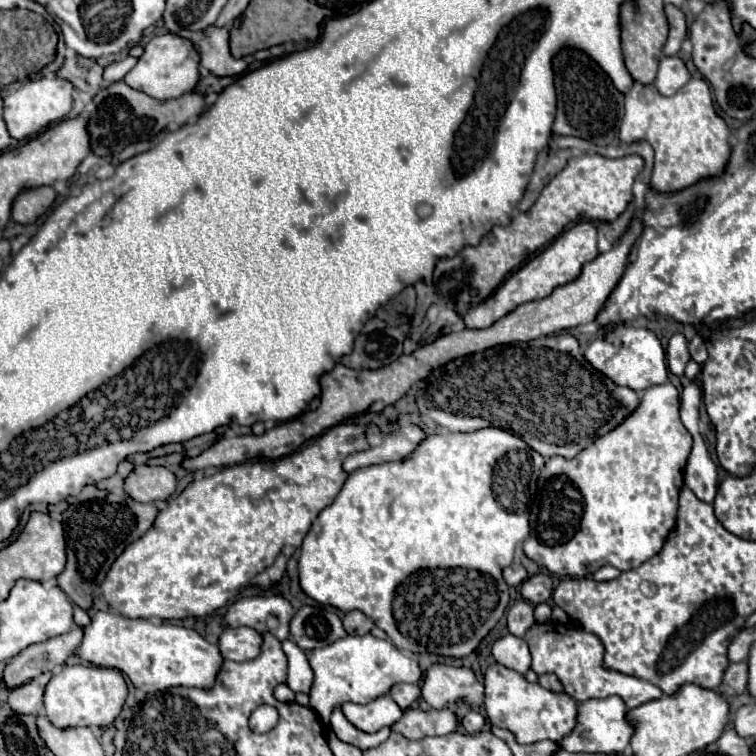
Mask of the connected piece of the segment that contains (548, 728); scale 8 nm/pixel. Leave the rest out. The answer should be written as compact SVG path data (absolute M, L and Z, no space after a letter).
M493 663L485 673L485 711L491 725L513 731L519 743L535 743L543 739L559 743L561 737L567 737L573 731L573 725L577 725L575 699L567 693L549 691L539 683L529 683L523 675L499 663Z

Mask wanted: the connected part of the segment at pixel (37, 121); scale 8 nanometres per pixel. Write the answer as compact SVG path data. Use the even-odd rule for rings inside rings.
M53 77L53 79L39 79L39 81L29 81L21 85L17 91L5 97L5 107L3 107L3 119L7 123L7 131L13 139L23 141L29 137L39 135L47 127L63 121L67 113L71 111L73 105L73 85L65 79Z

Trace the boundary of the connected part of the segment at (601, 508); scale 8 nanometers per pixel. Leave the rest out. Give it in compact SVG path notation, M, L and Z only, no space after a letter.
M671 383L649 387L641 395L641 405L625 417L613 433L605 433L585 447L577 457L549 457L537 479L537 495L531 505L531 535L523 543L525 555L555 575L585 577L611 565L629 571L653 557L675 525L677 497L683 487L685 461L691 451L691 433L679 419L679 393Z

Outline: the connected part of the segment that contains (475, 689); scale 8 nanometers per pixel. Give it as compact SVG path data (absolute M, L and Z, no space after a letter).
M433 665L429 671L425 671L423 687L421 687L423 699L433 709L451 709L457 701L465 701L473 709L483 707L483 683L475 677L475 673L467 667L449 667L449 665Z

